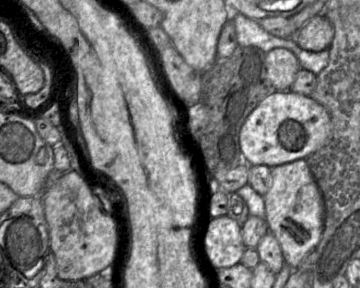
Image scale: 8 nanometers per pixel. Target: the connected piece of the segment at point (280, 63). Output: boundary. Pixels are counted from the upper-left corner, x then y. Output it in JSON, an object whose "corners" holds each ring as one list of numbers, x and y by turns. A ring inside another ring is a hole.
{"corners":[[274,48,266,53,266,76,275,91,290,91,301,69,297,57,288,49]]}

